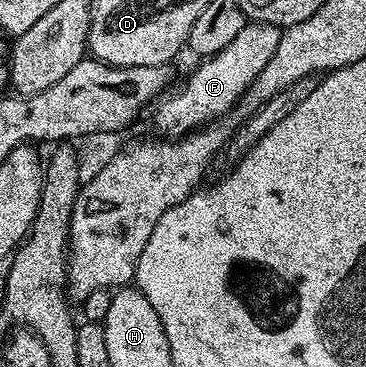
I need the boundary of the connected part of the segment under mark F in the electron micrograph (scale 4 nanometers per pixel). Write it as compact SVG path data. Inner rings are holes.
M246 22L227 49L198 62L201 64L186 77L185 87L178 91L170 90L156 104L158 107L153 115L153 123L161 130L158 132L169 137L180 137L214 122L218 117L228 116L245 96L245 90L252 85L255 77L259 77L263 65L271 61L275 48L279 46L281 32L282 28L270 23Z

